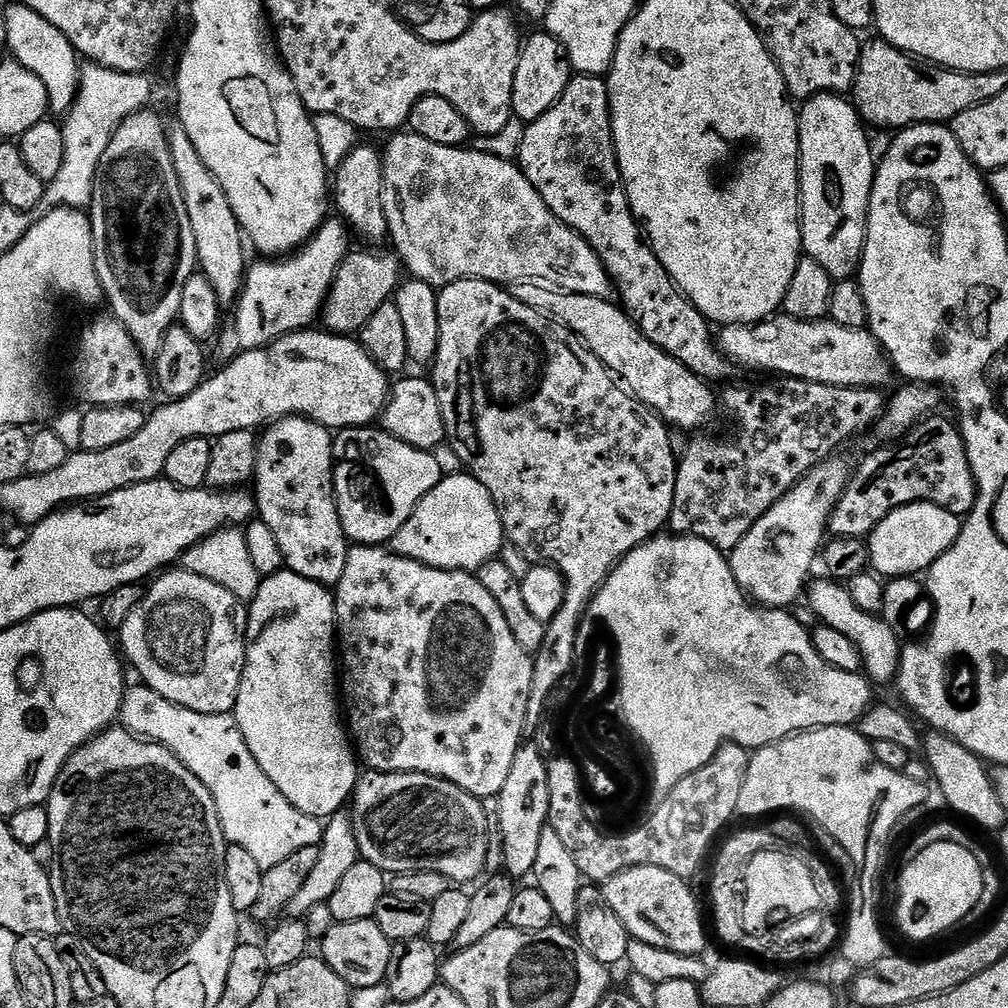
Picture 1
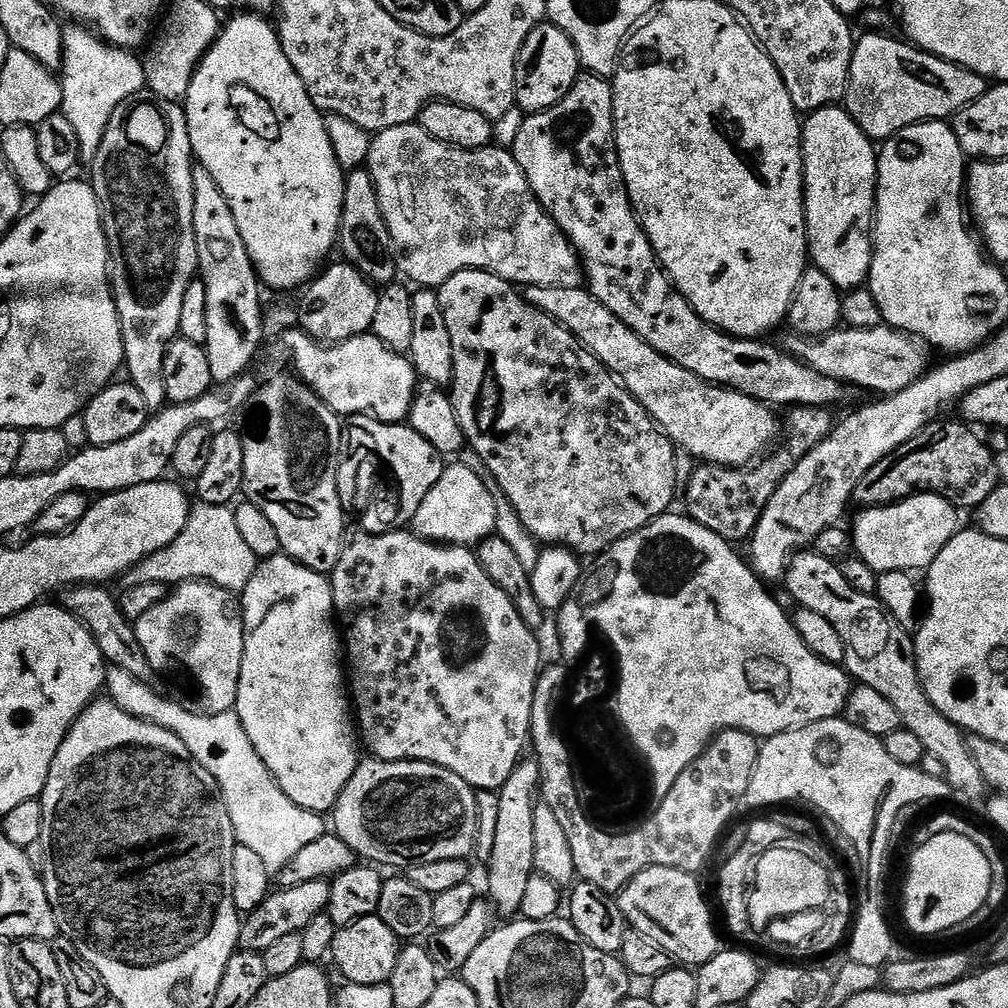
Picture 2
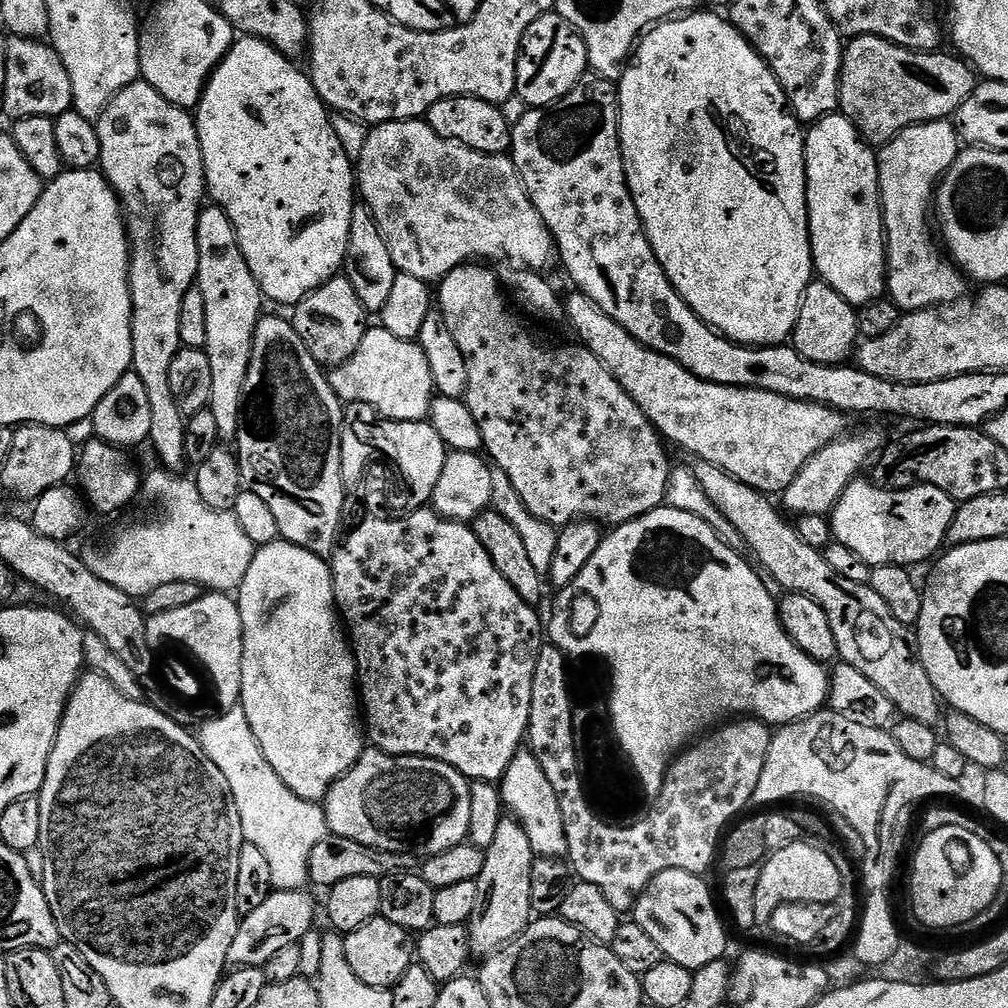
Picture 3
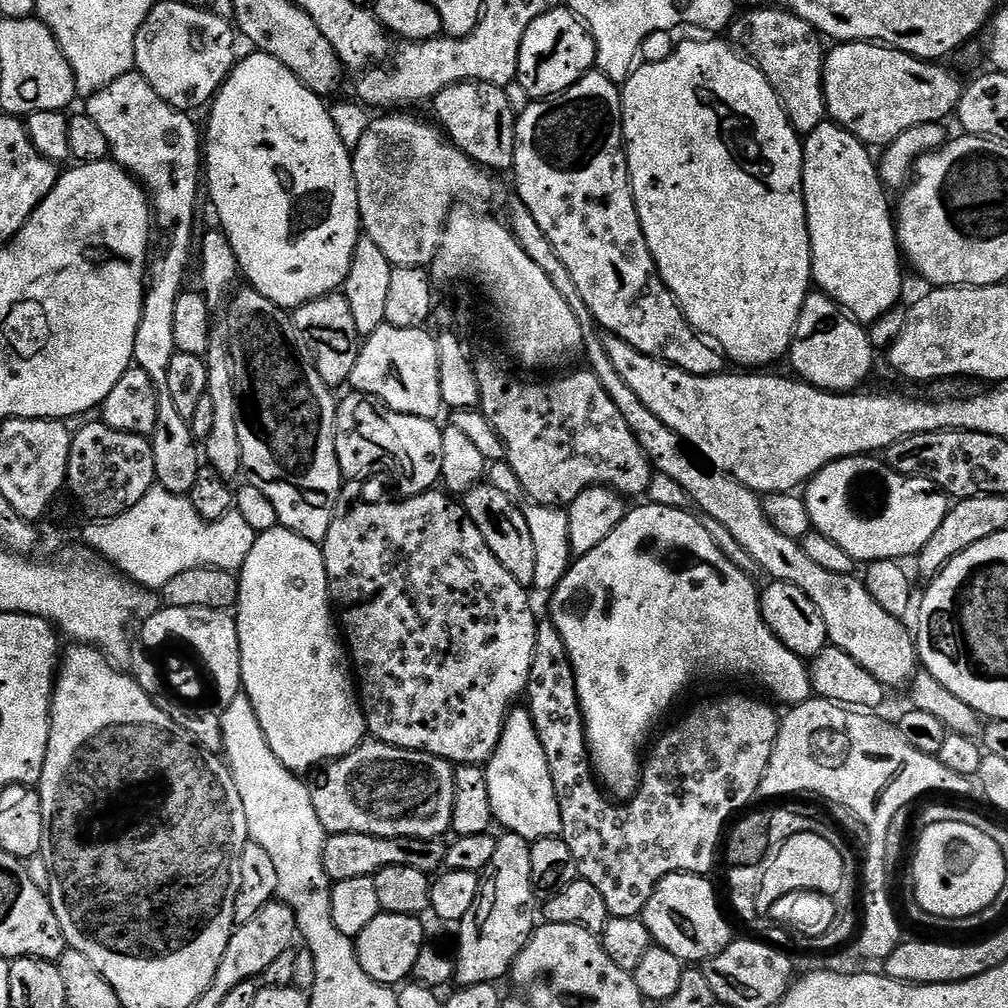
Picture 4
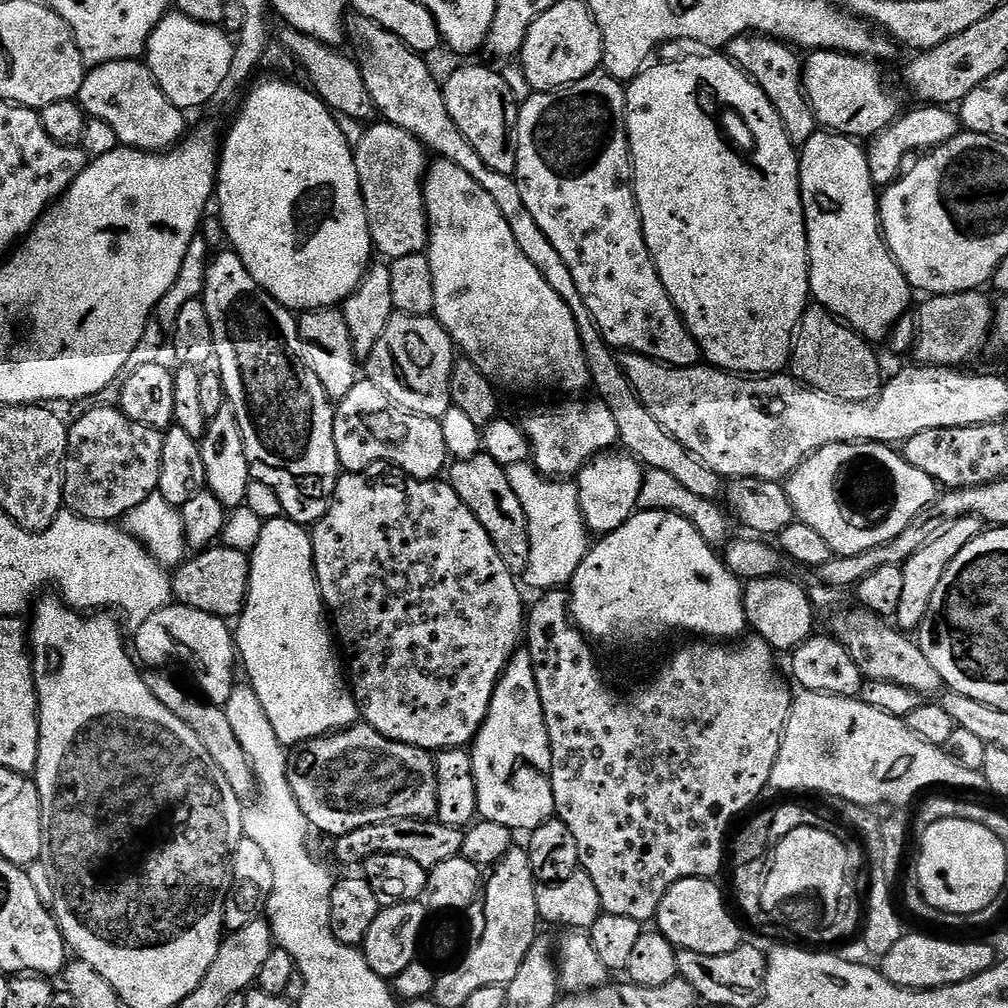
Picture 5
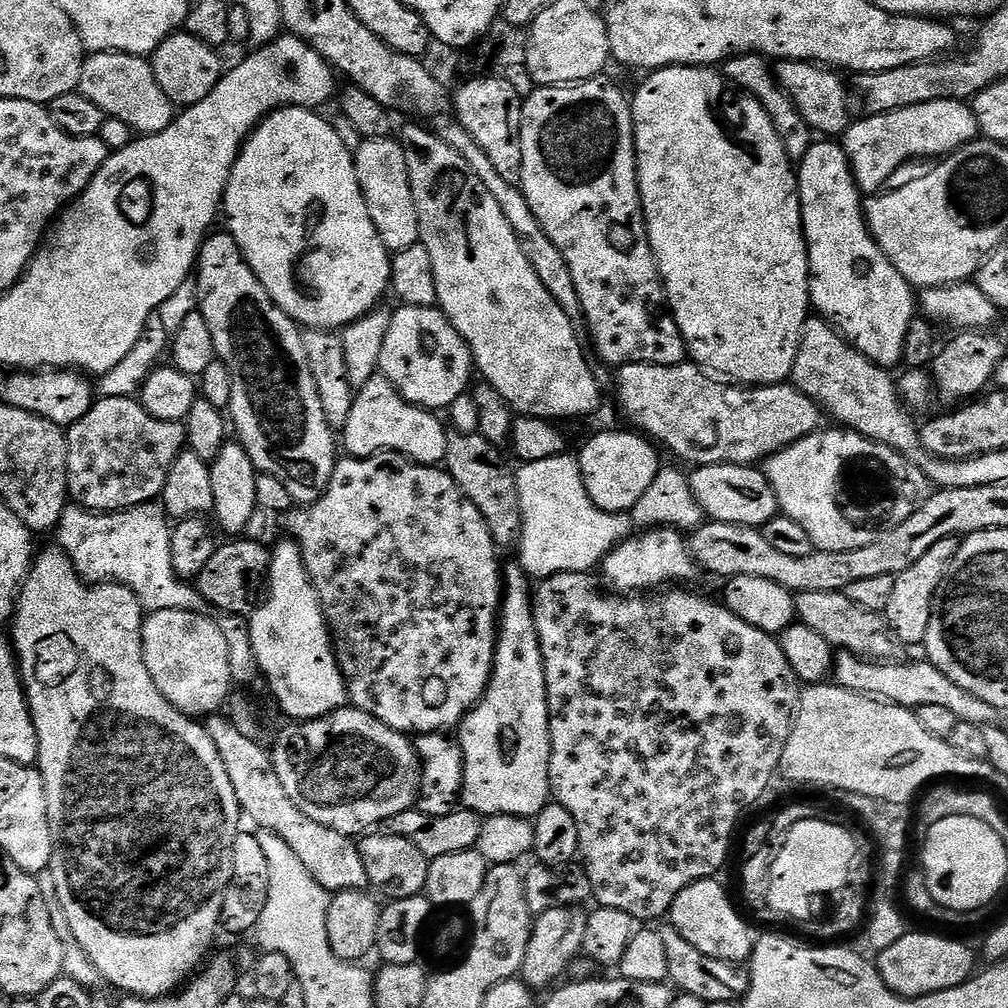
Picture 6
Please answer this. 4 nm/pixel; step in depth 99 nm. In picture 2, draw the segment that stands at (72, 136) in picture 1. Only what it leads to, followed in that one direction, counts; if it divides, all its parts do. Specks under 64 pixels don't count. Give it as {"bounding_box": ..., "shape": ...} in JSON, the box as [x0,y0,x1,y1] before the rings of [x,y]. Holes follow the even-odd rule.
{"bounding_box":[59,26,146,162],"shape":[[[88,26],[64,28],[64,62],[59,82],[62,90],[60,111],[78,133],[80,159],[84,162],[95,160],[114,110],[118,110],[122,102],[139,97],[146,88],[141,57],[135,51],[105,44]]]}

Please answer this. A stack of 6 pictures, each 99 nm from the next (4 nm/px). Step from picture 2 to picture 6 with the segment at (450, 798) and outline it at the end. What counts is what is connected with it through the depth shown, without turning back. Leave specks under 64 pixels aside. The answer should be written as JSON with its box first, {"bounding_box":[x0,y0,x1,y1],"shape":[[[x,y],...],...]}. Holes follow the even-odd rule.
{"bounding_box":[271,706,420,838],"shape":[[[351,706],[339,708],[337,712],[322,718],[292,722],[287,726],[289,728],[281,730],[276,745],[271,745],[272,765],[290,802],[294,802],[302,814],[314,818],[314,822],[322,822],[322,826],[330,826],[356,838],[409,811],[417,803],[420,794],[420,757],[416,754],[413,741],[405,733],[396,732],[378,722],[378,718]]]}

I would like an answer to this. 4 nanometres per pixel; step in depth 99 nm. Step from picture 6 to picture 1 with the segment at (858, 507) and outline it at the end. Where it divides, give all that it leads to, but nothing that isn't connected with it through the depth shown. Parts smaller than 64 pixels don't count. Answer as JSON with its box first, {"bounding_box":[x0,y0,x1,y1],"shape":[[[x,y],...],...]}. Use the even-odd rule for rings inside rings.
{"bounding_box":[868,504,961,578],"shape":[[[907,504],[882,518],[868,541],[871,571],[881,578],[927,573],[960,536],[961,517],[937,504]]]}

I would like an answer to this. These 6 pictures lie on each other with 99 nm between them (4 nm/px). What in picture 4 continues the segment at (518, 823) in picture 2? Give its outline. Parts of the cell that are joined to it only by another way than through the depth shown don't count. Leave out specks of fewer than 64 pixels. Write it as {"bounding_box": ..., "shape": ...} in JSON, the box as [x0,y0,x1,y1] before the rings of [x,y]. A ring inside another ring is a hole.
{"bounding_box":[454,832,538,985],"shape":[[[504,832],[482,873],[478,898],[470,914],[458,922],[460,949],[454,952],[454,980],[457,985],[496,984],[507,977],[518,954],[538,927],[538,893],[532,886],[530,854],[532,844],[518,834]]]}

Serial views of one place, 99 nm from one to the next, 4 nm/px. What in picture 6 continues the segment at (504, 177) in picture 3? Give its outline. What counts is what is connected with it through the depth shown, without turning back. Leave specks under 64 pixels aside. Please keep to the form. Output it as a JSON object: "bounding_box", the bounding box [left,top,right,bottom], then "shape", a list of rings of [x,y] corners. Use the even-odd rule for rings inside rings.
{"bounding_box":[354,135,420,254],"shape":[[[391,135],[384,137],[369,136],[364,139],[362,146],[354,153],[358,186],[366,198],[366,210],[370,210],[370,218],[374,222],[374,230],[378,230],[378,238],[388,248],[389,253],[395,254],[402,250],[410,250],[410,246],[420,243],[420,227],[418,226],[418,210],[414,206],[414,194],[410,190],[410,174],[406,166],[404,146],[399,139]]]}

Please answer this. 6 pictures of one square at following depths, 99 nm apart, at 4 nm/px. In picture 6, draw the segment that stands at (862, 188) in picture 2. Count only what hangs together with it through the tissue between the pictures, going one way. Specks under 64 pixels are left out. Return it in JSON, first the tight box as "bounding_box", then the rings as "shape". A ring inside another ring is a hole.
{"bounding_box":[798,138,918,370],"shape":[[[820,138],[813,142],[810,150],[806,150],[806,158],[798,161],[798,183],[804,237],[808,239],[808,294],[811,307],[815,311],[817,308],[820,311],[817,313],[866,359],[879,368],[892,370],[895,364],[903,361],[906,330],[910,330],[910,322],[917,315],[918,300],[912,285],[902,278],[902,274],[898,274],[868,231],[868,221],[864,219],[864,200],[844,153],[843,143],[832,138]]]}

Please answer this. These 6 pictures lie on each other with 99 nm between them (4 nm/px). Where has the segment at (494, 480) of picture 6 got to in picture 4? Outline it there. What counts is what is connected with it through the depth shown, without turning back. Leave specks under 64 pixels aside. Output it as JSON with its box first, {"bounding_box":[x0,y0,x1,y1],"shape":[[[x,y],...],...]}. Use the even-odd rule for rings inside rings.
{"bounding_box":[462,482,535,589],"shape":[[[491,482],[475,484],[469,492],[463,493],[462,503],[470,522],[478,526],[478,534],[486,538],[486,546],[490,546],[490,554],[502,562],[502,567],[509,572],[523,588],[531,589],[534,582],[535,555],[534,538],[530,535],[530,526],[526,526],[524,509],[515,499],[502,490],[498,490]]]}

